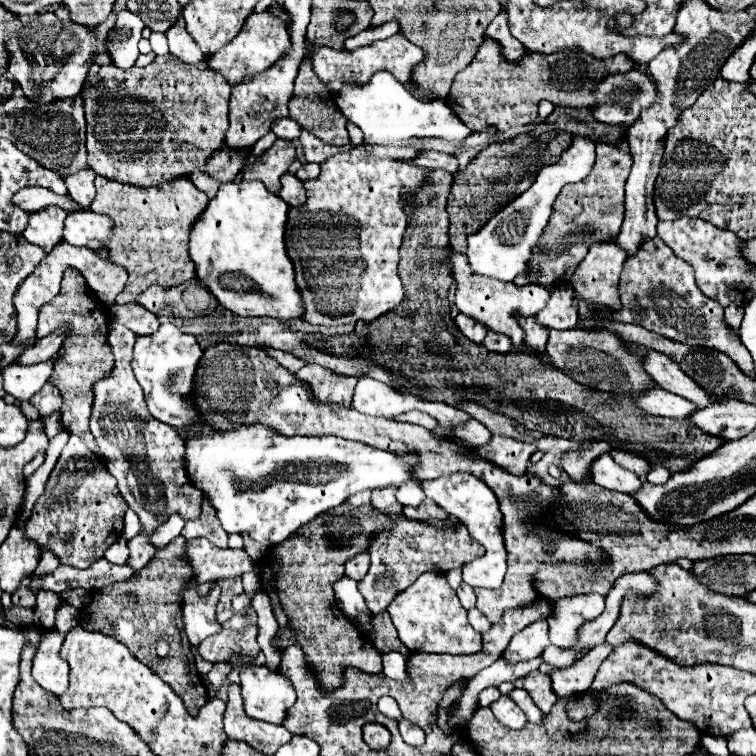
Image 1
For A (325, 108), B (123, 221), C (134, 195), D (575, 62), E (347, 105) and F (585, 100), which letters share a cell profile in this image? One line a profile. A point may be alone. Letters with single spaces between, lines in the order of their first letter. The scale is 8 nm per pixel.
A
B C
D F
E

